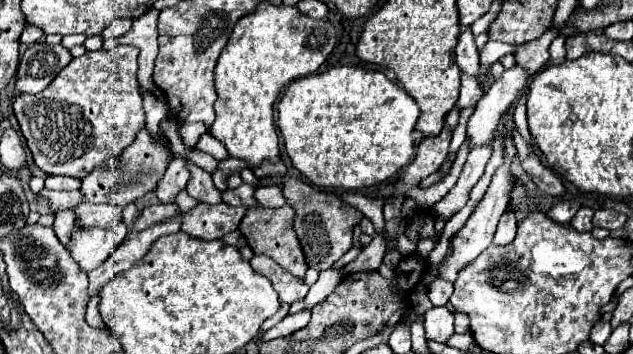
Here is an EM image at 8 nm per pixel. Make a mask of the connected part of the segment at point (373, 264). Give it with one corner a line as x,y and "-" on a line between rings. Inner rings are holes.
375,232
373,240
369,246
363,248
363,252
357,256
357,260
353,260
351,264
345,266
347,272
367,272
367,270
377,270
381,266
383,260
383,250
387,248
385,244
385,236
381,232

